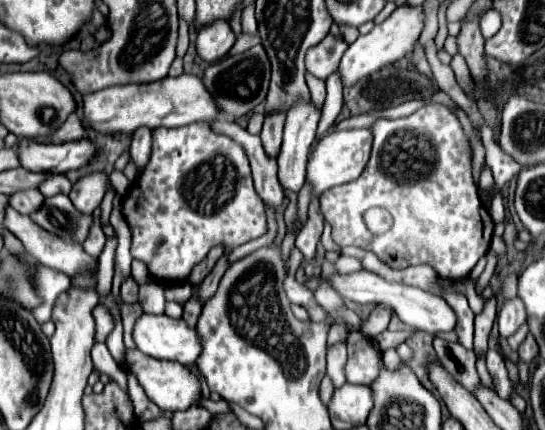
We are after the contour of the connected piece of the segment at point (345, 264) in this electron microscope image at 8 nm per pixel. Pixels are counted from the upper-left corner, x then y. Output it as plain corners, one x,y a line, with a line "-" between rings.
341,256
341,258
335,262
335,266
337,266
337,270
339,270
339,272
343,272
343,274
357,272
357,270
361,270
361,268
363,268
363,266
361,266
361,262
359,262
357,258
347,258
347,256

